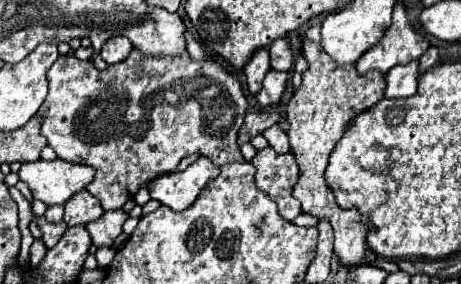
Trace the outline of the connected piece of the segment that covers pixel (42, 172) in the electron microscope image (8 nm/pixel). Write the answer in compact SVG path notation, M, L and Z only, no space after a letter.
M61 158L35 160L21 164L19 180L23 180L33 198L51 204L65 204L75 192L83 190L93 180L95 170L81 164L71 164Z

